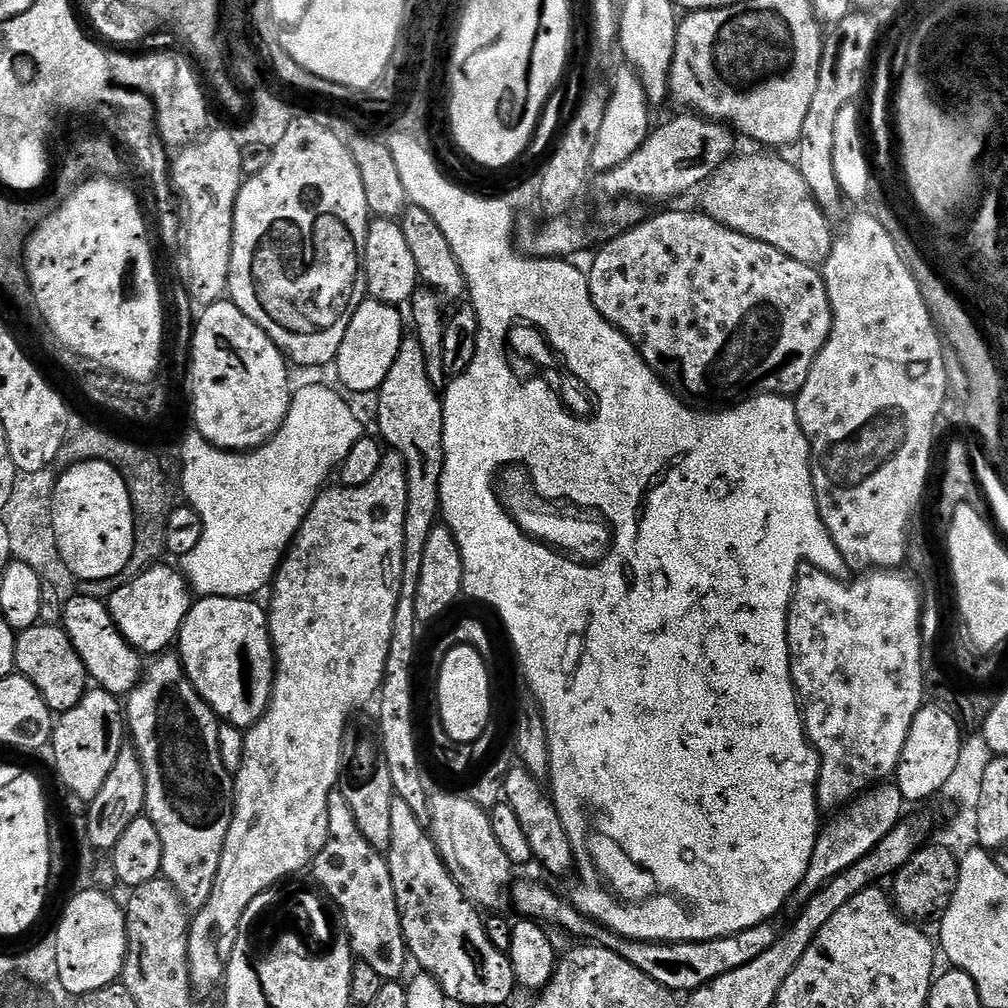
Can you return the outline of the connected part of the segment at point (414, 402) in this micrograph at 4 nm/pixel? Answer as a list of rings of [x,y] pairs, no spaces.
[[[405,338],[398,350],[398,358],[394,358],[394,366],[390,366],[390,374],[386,374],[375,397],[379,439],[391,451],[397,452],[406,466],[408,501],[402,537],[404,573],[400,592],[408,592],[408,596],[415,596],[418,590],[423,550],[440,516],[440,479],[444,465],[443,406],[441,393],[436,393],[436,388],[437,385],[427,376],[422,346],[415,338]]]

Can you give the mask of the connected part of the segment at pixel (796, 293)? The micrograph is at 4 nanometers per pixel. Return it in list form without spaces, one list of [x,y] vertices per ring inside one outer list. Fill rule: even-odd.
[[[699,211],[696,212],[660,212],[657,216],[649,215],[637,228],[629,228],[627,232],[613,235],[613,240],[593,258],[592,269],[589,267],[586,272],[593,306],[604,320],[608,320],[622,335],[627,336],[628,341],[640,351],[645,362],[661,380],[672,386],[684,384],[685,390],[697,400],[697,405],[715,406],[723,410],[729,406],[745,404],[753,396],[795,397],[810,374],[816,353],[822,350],[832,329],[830,298],[826,294],[823,275],[811,264],[798,262],[774,250],[774,246],[766,242],[738,234]]]

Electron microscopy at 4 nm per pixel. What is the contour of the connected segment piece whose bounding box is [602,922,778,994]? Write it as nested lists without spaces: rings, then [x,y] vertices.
[[[769,922],[750,926],[750,930],[742,930],[738,934],[730,934],[713,940],[699,940],[698,942],[682,942],[681,944],[646,943],[638,940],[621,939],[617,935],[605,935],[603,947],[616,951],[626,962],[638,966],[654,982],[663,988],[670,989],[673,994],[691,994],[697,988],[714,982],[714,978],[722,978],[722,974],[730,974],[730,970],[738,970],[738,966],[747,966],[754,962],[754,958],[766,954],[770,946],[774,946],[778,935],[775,923]]]

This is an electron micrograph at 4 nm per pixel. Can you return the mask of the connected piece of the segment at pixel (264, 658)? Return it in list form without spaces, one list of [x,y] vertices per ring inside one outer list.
[[[238,596],[197,599],[189,608],[178,637],[180,662],[194,690],[210,705],[217,721],[241,730],[262,719],[272,697],[274,657],[272,639],[268,637],[268,613],[256,602]]]

